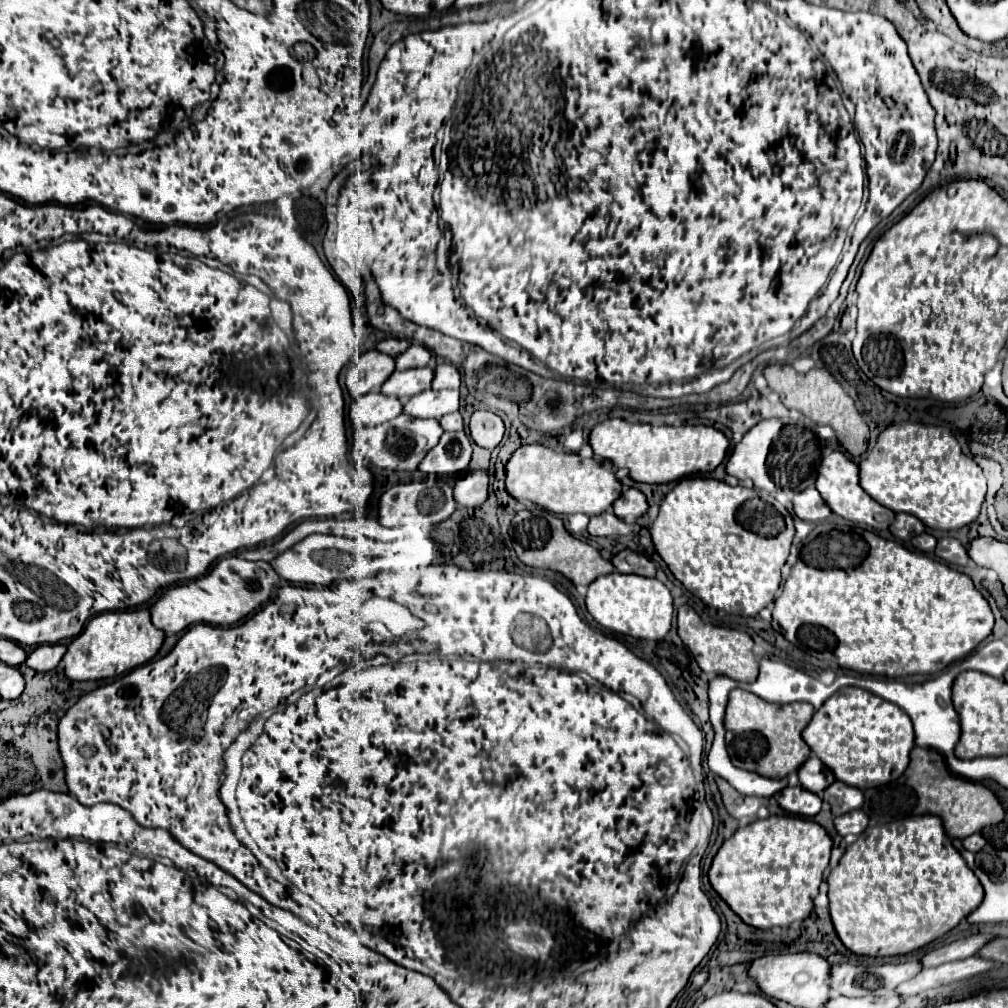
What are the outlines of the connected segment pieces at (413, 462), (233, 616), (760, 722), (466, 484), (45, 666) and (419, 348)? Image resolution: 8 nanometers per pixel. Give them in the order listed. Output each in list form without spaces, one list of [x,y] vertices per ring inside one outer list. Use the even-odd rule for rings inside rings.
[[[400,414],[398,418],[394,418],[386,424],[356,430],[354,440],[352,440],[352,458],[360,466],[374,464],[374,466],[386,468],[386,470],[412,472],[418,468],[418,464],[428,454],[428,450],[432,450],[438,444],[442,432],[444,430],[440,428],[440,424],[436,420],[418,420],[418,418],[410,418],[406,414]]]
[[[228,556],[218,560],[218,564],[214,564],[204,576],[190,580],[188,584],[168,588],[150,608],[150,618],[152,624],[166,634],[178,634],[188,624],[232,626],[258,606],[266,604],[278,582],[280,578],[268,562],[248,562],[238,556]]]
[[[732,690],[726,706],[724,726],[726,726],[726,748],[730,760],[750,772],[758,772],[760,776],[780,780],[790,772],[796,772],[806,758],[810,756],[810,748],[802,740],[802,730],[812,720],[814,708],[806,702],[794,704],[770,704],[756,694],[746,690]]]
[[[486,470],[468,472],[454,486],[454,500],[458,506],[476,508],[488,498],[488,474]]]
[[[42,644],[34,652],[30,652],[26,664],[38,672],[48,672],[58,666],[64,652],[66,652],[64,644]]]
[[[412,344],[406,352],[402,352],[402,356],[396,356],[395,369],[396,370],[410,370],[410,368],[420,368],[430,364],[432,354],[426,346],[422,344]]]

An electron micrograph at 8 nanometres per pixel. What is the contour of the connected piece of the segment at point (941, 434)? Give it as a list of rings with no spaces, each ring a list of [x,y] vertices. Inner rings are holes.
[[[902,422],[880,432],[872,452],[860,460],[860,486],[878,504],[920,518],[928,528],[956,530],[974,522],[986,496],[982,468],[962,452],[950,428]]]

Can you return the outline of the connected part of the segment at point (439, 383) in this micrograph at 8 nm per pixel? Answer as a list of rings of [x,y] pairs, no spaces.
[[[438,362],[434,368],[434,380],[432,390],[444,390],[444,388],[458,388],[460,386],[460,372],[450,362]]]

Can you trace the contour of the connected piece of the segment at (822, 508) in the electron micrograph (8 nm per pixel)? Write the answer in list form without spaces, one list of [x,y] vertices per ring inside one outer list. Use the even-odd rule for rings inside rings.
[[[808,488],[796,494],[792,502],[794,502],[796,516],[806,522],[820,522],[832,514],[830,508],[826,508],[826,502],[822,500],[822,496],[818,496],[816,488]]]

